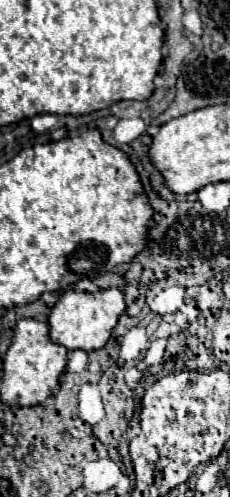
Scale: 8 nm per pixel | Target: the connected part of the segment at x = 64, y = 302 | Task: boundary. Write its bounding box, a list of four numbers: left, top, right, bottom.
[48,288,126,350]

